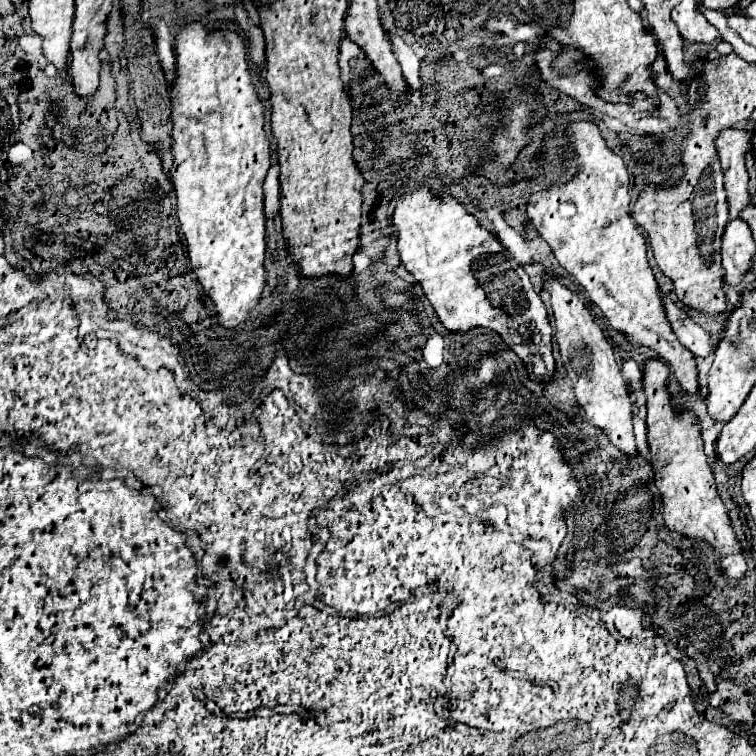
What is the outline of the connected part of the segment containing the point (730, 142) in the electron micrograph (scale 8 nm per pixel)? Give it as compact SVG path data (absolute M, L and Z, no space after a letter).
M731 128L733 132L721 132L717 138L717 152L721 158L723 174L725 174L725 188L729 200L729 216L737 218L737 214L749 204L747 192L747 170L745 170L745 154L747 154L747 140L743 138L741 130Z

